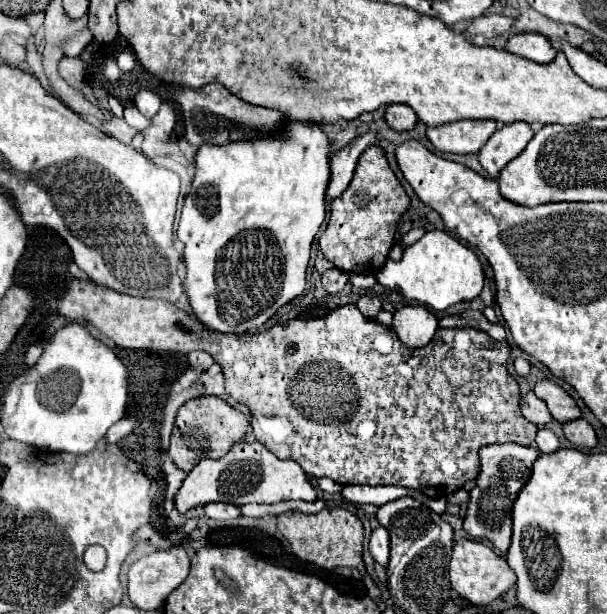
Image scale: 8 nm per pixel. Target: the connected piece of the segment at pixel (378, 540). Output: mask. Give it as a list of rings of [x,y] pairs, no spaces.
[[[378,527],[372,531],[370,535],[370,553],[374,557],[374,561],[378,561],[380,565],[386,567],[388,563],[388,547],[390,547],[390,539],[388,539],[388,531],[384,527]]]

